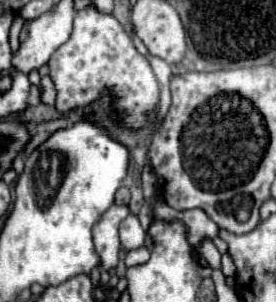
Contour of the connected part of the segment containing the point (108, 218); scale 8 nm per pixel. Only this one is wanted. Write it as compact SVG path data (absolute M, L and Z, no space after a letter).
M111 205L103 215L101 221L93 227L93 243L95 251L99 255L101 269L109 271L117 267L117 255L119 255L119 223L129 215L127 207L121 205Z

